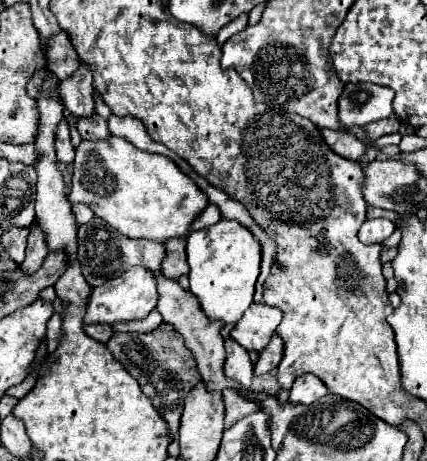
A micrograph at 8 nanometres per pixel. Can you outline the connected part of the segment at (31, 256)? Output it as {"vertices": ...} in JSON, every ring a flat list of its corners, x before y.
{"vertices":[[38,226,30,228,30,236,28,236,28,248,26,248,26,258,20,264,24,274,34,274,38,272,38,268,42,266,44,258,46,258,46,244,42,240,42,230]]}

